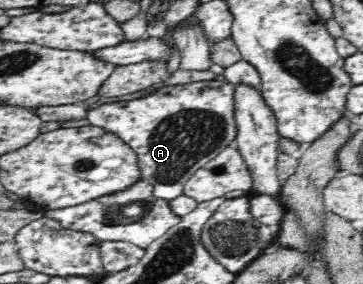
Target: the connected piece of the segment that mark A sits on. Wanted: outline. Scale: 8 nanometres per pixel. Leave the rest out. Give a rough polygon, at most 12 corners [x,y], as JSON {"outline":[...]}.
{"outline":[[226,80],[86,108],[159,200],[236,139]]}

